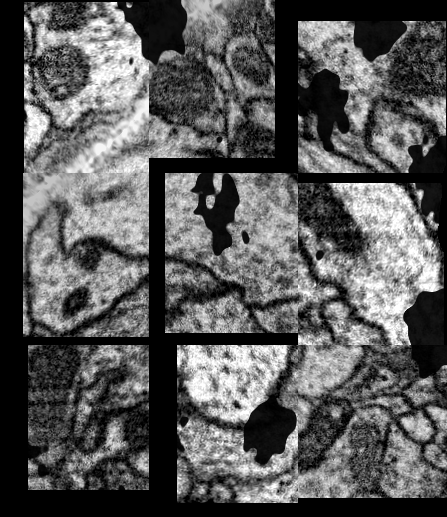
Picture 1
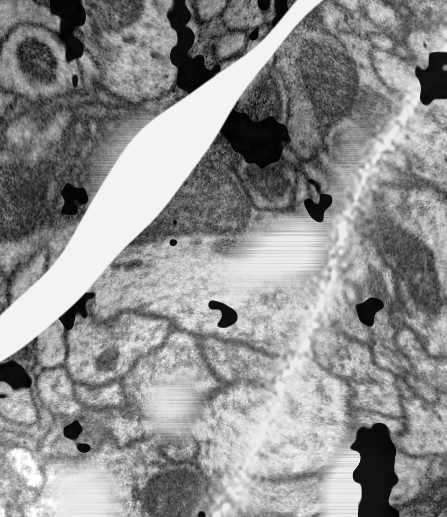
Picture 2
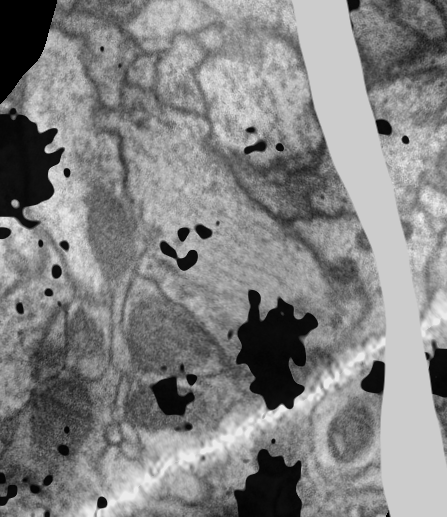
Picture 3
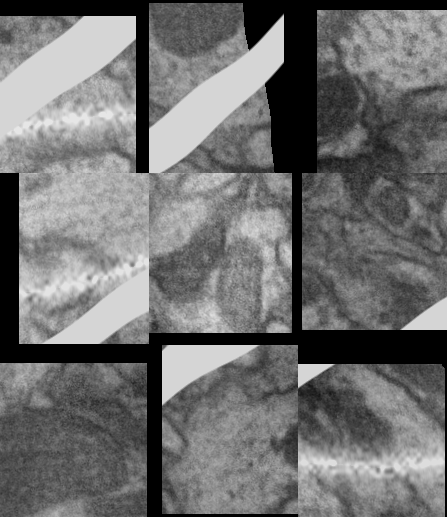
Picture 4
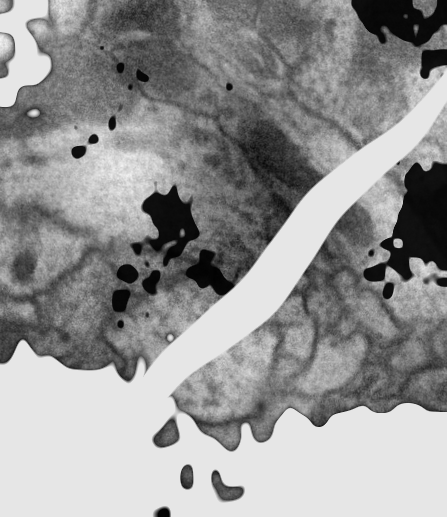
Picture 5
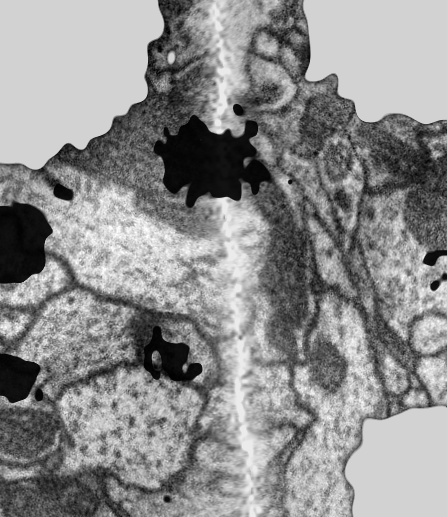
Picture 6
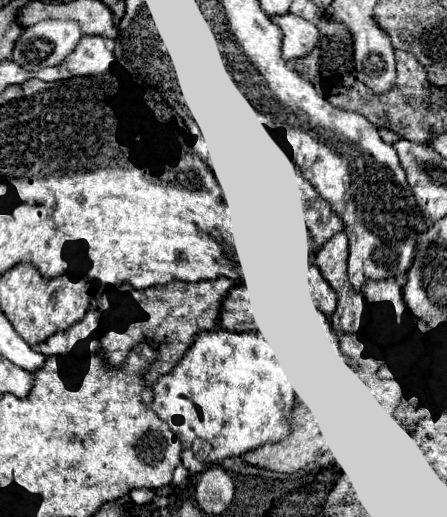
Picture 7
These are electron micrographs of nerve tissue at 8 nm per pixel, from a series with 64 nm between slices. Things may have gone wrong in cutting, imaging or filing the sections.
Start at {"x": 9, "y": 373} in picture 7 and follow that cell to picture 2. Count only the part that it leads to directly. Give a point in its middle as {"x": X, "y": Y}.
{"x": 56, "y": 388}

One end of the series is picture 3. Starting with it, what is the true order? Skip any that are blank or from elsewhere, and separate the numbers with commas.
3, 1, 5, 2, 4, 6, 7

